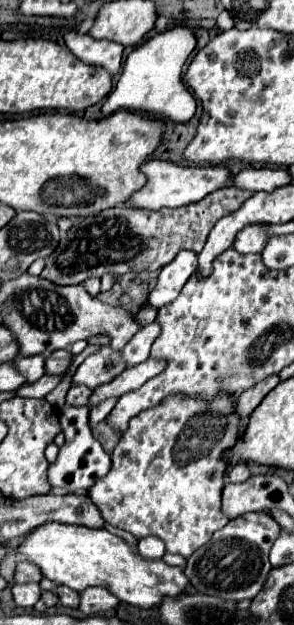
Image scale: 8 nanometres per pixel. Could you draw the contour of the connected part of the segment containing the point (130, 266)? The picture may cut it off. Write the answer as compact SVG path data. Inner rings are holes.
M223 187L217 189L213 193L209 193L207 197L203 197L197 203L189 203L183 207L163 207L159 211L145 211L145 209L131 209L125 205L113 207L113 209L105 209L97 215L97 221L91 221L89 225L75 225L67 231L67 235L59 241L57 249L45 259L45 269L41 273L41 277L53 281L55 285L79 285L89 277L103 277L107 273L111 275L121 275L127 271L139 273L139 271L157 271L161 267L165 267L169 261L173 261L173 257L181 251L181 249L191 249L195 253L199 253L207 241L207 235L211 231L211 227L225 215L233 213L233 209L237 209L237 205L241 205L241 201L245 201L245 197L249 197L251 193L245 193L241 189L231 189L231 187Z

